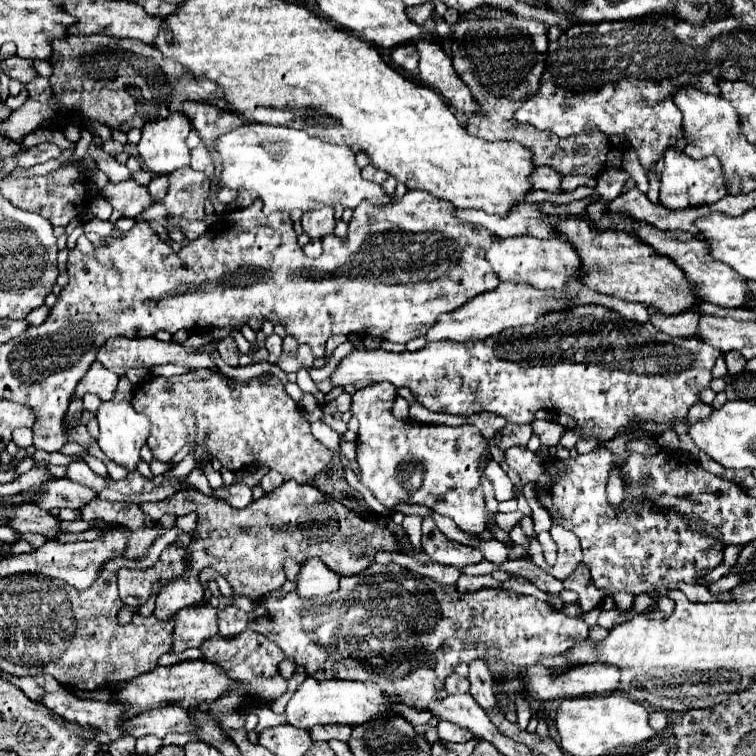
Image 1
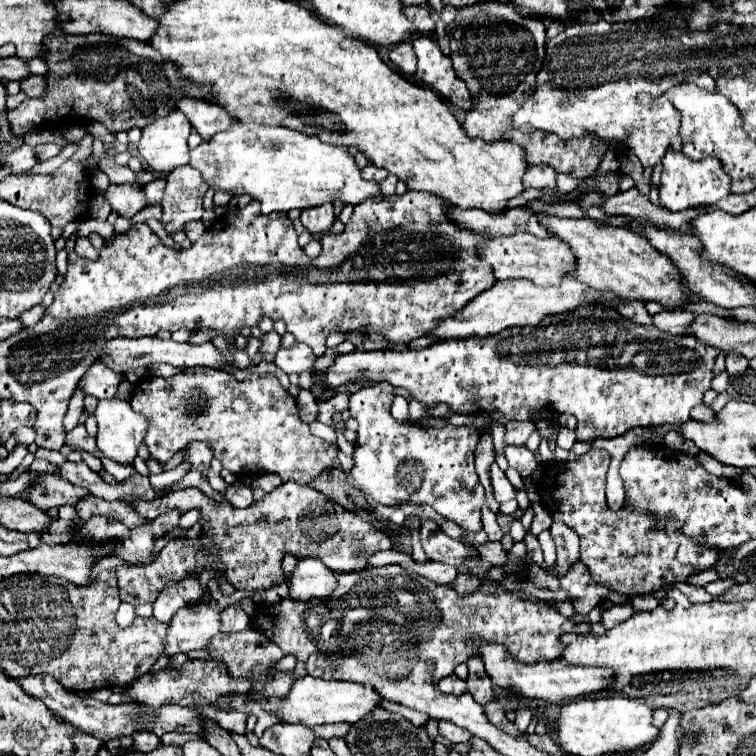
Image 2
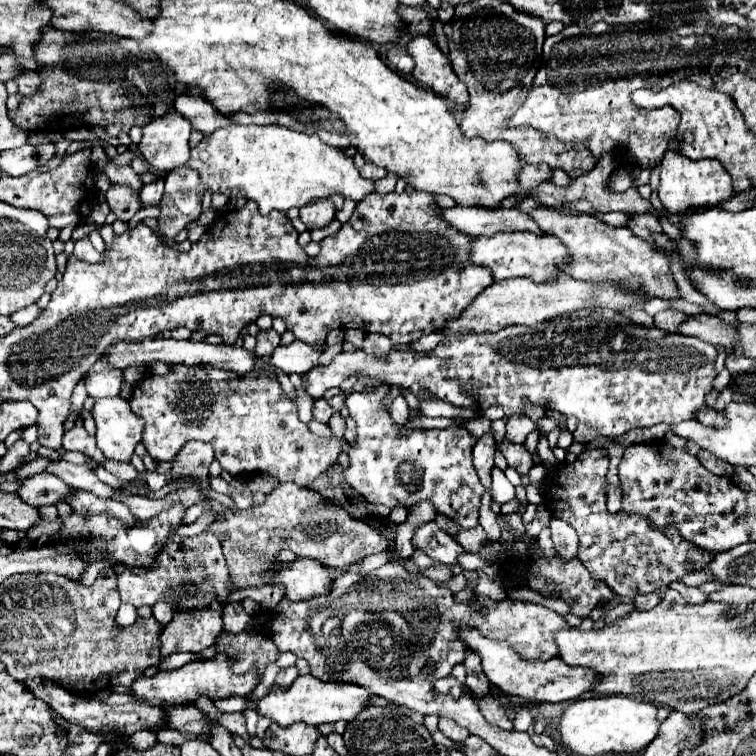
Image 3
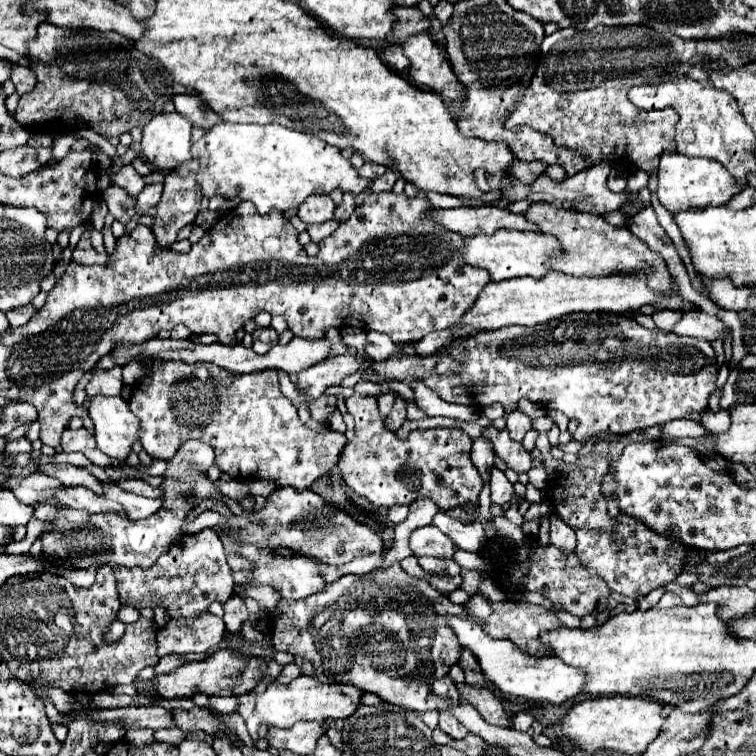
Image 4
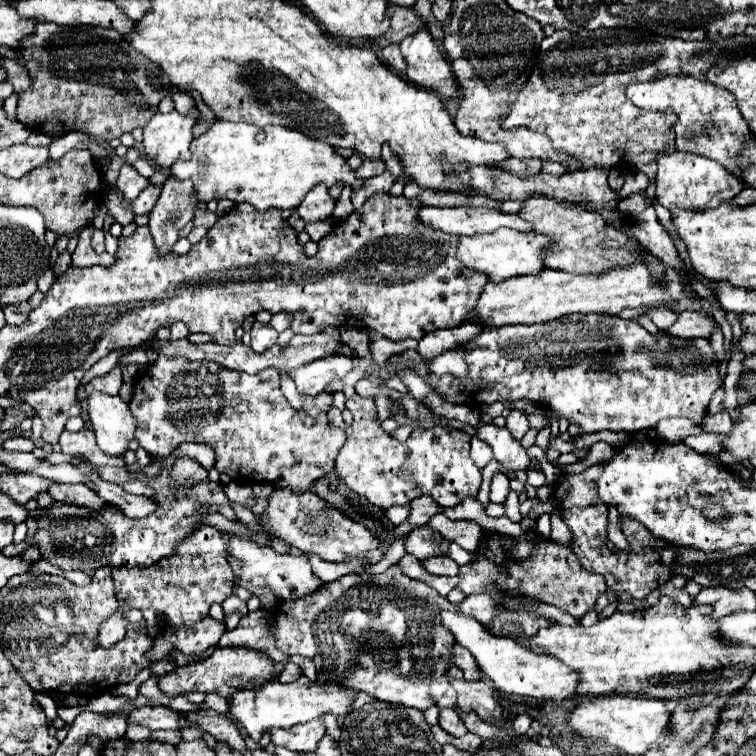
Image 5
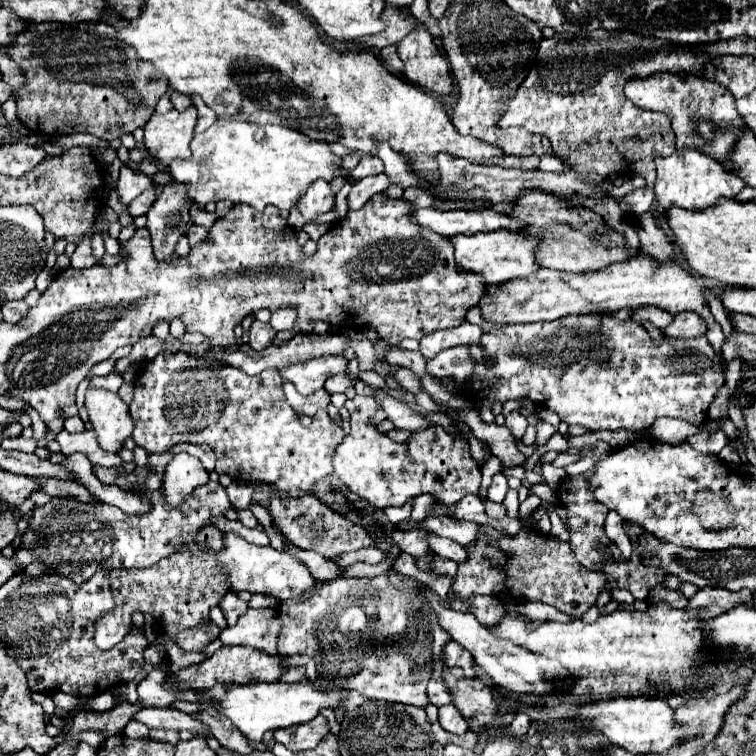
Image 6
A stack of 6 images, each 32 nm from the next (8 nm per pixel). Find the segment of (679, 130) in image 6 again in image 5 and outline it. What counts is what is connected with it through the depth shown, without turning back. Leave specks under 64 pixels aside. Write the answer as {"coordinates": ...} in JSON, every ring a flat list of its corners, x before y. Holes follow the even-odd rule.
{"coordinates":[[672,76,672,78,662,78,656,82,630,84,626,90,626,96,642,110,672,108,674,114,678,116,678,122,674,128,676,150,712,158,720,162,736,178,742,178,744,162,740,162,738,156,744,148,744,142,748,142,748,138,754,138,754,134,744,122,736,106,736,100,732,98,732,94,728,94,728,90,718,88,710,82,700,82,690,76]]}

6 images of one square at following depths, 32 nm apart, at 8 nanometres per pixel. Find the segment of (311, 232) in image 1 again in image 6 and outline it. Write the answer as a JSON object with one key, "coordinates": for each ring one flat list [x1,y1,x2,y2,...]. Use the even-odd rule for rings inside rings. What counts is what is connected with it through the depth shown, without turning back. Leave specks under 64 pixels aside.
{"coordinates":[[316,180,298,202,298,210,308,222,312,222,320,214,330,212,332,208,334,208,334,196,330,192,328,182,324,180]]}

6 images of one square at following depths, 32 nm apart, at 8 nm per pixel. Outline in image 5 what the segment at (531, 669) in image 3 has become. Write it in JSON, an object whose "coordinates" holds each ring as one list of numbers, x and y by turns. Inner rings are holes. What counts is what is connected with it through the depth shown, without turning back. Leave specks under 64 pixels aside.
{"coordinates":[[442,612,442,620,444,626,456,636,456,642,472,652,482,674,486,674,486,678,490,678,500,692,528,696,536,700,554,700,554,702,572,698,576,694,576,688,580,684,580,674,562,664,560,660,544,654,534,654,516,644,512,638,496,638,476,618,470,618,466,614]]}

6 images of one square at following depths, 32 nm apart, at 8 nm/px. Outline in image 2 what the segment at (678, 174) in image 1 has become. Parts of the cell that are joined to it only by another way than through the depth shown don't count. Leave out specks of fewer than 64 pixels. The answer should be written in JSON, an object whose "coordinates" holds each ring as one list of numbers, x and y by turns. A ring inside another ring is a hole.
{"coordinates":[[668,150,662,158,664,170,660,180,660,204,672,212,686,210,686,208,700,208,700,206,712,206,718,200,726,198,730,194,730,178,722,170,722,164,718,158,704,158,704,160,690,160,682,152]]}

